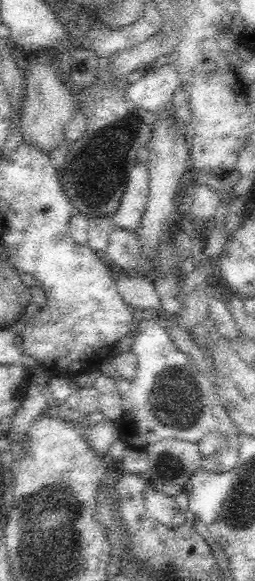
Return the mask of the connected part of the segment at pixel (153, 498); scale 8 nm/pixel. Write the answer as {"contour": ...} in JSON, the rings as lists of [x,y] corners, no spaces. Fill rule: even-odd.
{"contour":[[[147,486],[144,494],[147,515],[157,523],[163,523],[167,528],[179,528],[186,523],[186,514],[181,512],[175,497],[150,486]]]}

